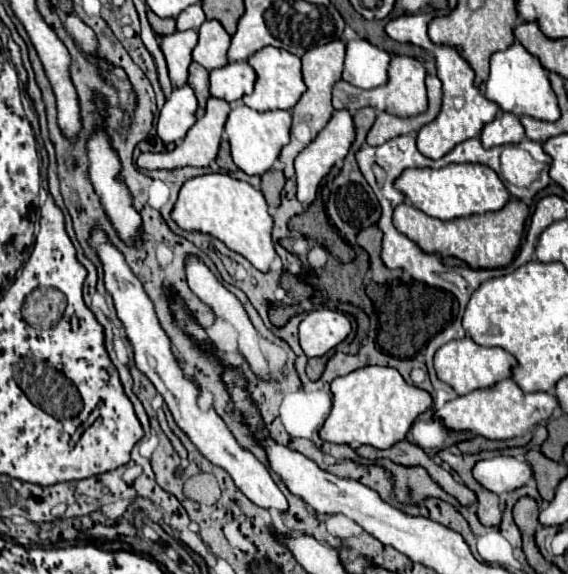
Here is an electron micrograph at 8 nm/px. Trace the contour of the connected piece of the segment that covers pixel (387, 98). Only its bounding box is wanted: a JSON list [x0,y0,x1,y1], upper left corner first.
[359,56,427,116]

